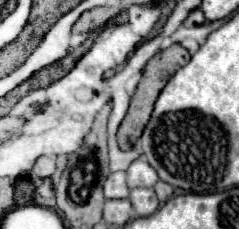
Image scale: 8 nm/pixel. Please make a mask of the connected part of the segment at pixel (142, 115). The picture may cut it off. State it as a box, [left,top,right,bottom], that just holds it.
[117,44,189,150]

